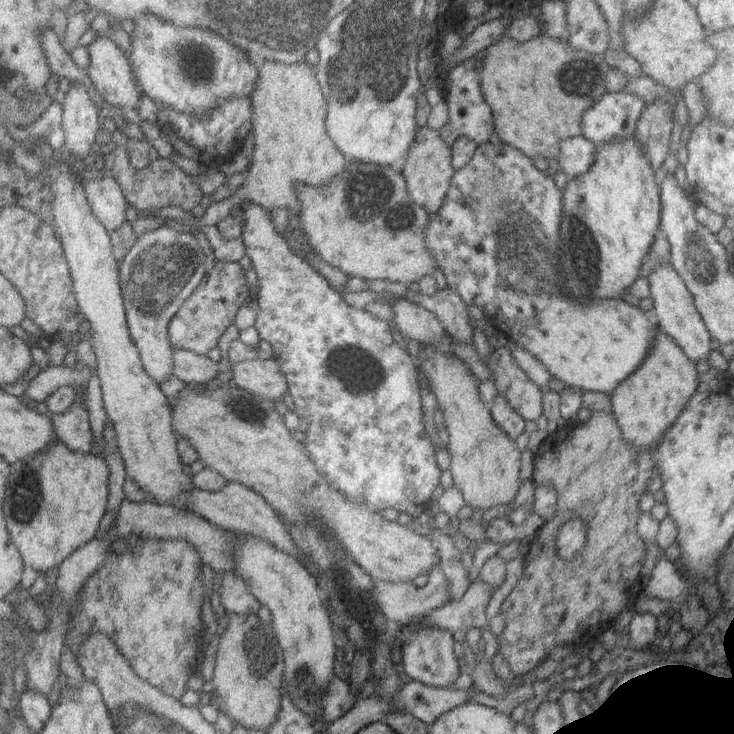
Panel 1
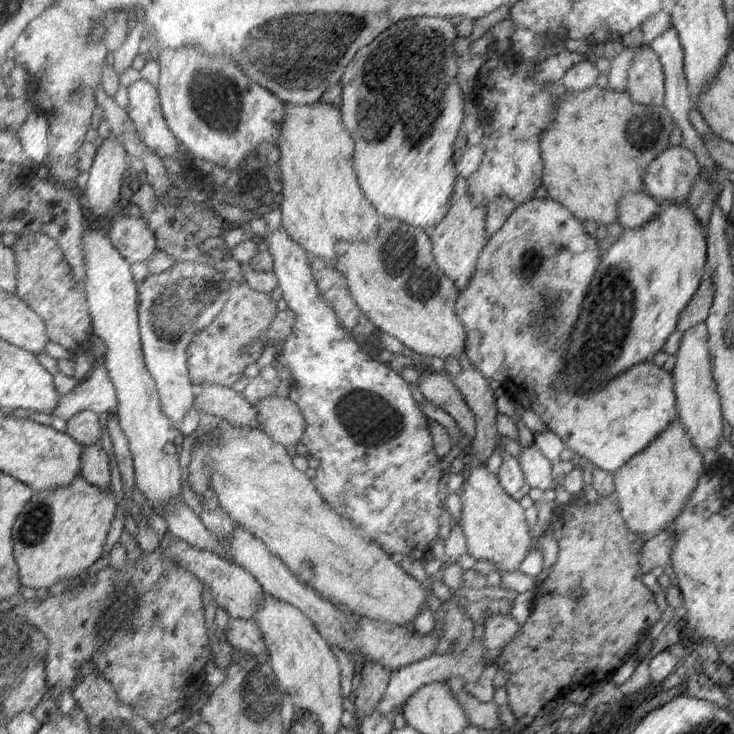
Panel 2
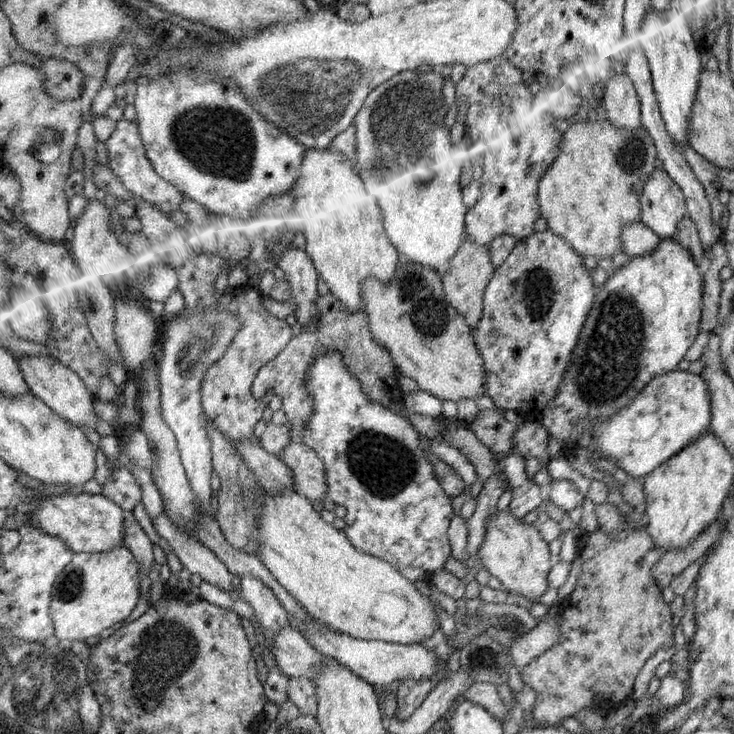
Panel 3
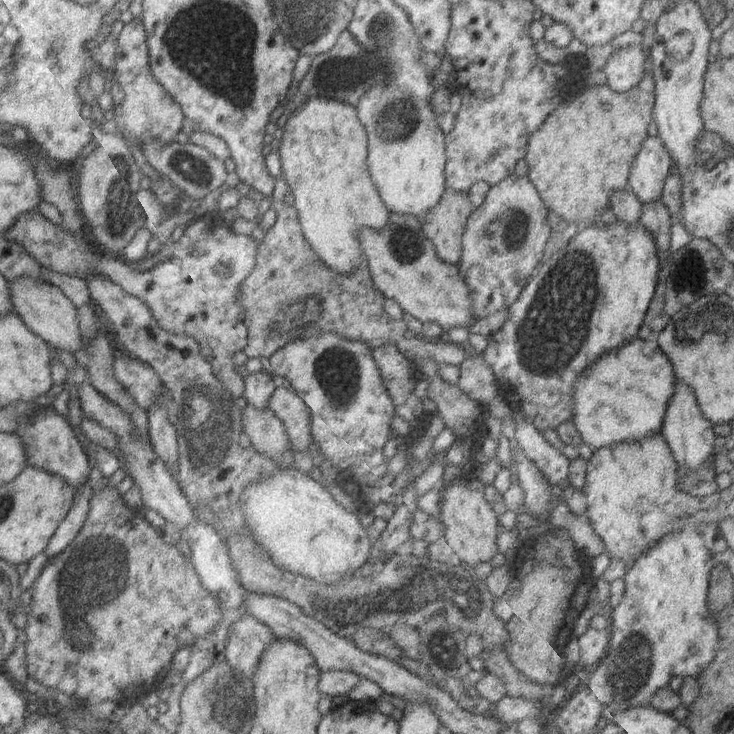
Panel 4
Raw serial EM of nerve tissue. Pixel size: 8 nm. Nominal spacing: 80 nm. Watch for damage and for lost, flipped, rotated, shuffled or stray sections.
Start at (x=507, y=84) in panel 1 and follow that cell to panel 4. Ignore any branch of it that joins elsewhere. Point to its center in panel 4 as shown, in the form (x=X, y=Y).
(x=584, y=151)

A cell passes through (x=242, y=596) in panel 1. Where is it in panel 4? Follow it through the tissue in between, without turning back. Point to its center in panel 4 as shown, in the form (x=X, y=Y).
(x=246, y=640)

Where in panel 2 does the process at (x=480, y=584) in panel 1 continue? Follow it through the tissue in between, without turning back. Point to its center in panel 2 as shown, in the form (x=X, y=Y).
(x=439, y=668)

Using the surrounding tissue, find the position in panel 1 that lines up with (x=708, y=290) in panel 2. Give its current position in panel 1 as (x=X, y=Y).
(x=669, y=241)

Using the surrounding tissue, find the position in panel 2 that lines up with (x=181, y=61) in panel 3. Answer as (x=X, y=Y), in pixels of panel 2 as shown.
(x=195, y=15)

